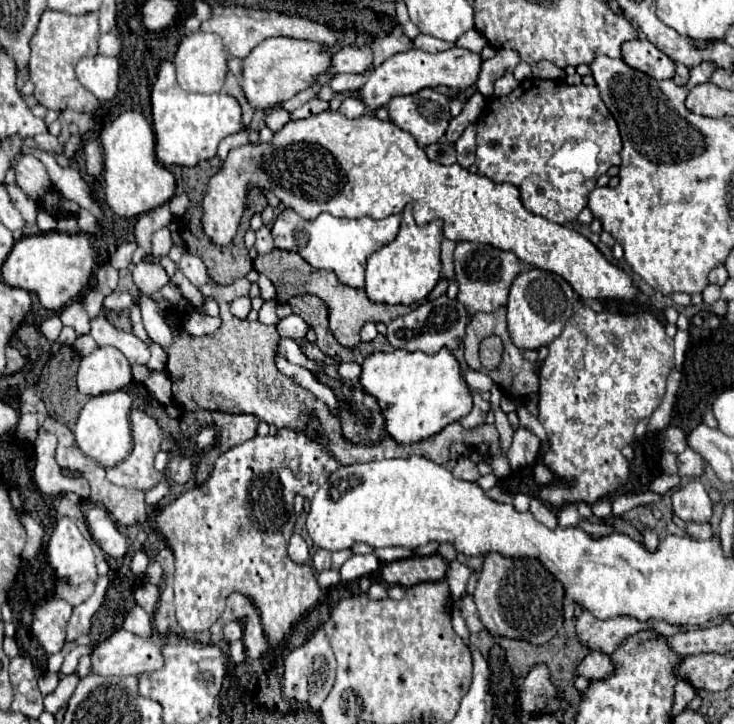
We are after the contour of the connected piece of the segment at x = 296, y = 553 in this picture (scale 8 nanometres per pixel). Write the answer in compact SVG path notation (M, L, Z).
M293 533L291 539L289 539L289 555L297 563L305 563L309 559L309 547L307 547L305 539L301 535L297 535L297 533Z

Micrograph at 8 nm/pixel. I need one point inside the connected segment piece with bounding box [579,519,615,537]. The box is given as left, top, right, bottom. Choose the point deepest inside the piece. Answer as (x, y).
(602, 528)

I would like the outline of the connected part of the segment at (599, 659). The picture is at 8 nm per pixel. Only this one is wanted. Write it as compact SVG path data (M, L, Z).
M589 653L577 665L577 675L585 679L605 679L611 675L613 665L605 653Z

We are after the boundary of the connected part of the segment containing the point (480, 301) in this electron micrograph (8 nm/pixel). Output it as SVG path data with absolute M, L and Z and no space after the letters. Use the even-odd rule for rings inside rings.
M461 241L455 249L455 279L459 281L457 299L473 315L477 311L495 311L507 303L509 287L521 271L521 261L511 251L501 251L483 243Z

